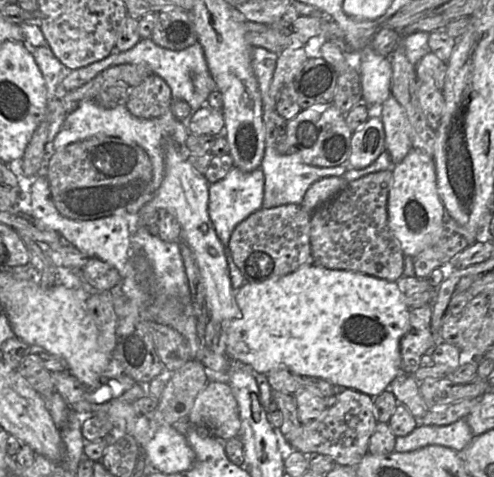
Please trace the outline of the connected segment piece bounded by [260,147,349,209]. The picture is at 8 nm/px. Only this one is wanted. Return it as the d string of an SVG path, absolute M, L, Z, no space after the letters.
M265 147L261 169L265 176L264 199L262 207L270 209L285 204L301 205L308 188L316 181L330 176L343 176L347 164L336 167L317 167L304 163L297 154L281 155L276 148Z

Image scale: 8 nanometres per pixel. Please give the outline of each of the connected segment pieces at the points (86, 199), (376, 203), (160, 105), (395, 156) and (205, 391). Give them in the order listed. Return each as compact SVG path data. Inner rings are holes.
M95 135L95 136L92 136L92 137L88 138L88 139L68 144L68 145L66 145L66 146L58 149L58 150L54 150L54 152L51 155L46 155L46 145L45 145L45 168L44 168L44 171L45 171L45 176L46 176L47 180L48 180L48 183L49 183L51 197L52 197L52 200L53 200L57 210L63 216L65 216L67 218L70 218L70 219L93 220L93 219L97 219L97 218L101 218L101 217L110 216L112 214L124 213L124 212L127 212L127 213L129 213L131 215L136 215L139 212L139 210L143 207L143 205L145 205L151 199L151 197L153 195L153 186L152 186L153 167L152 167L152 163L150 161L150 158L149 158L148 154L146 153L146 151L142 147L140 147L136 143L129 142L129 141L123 140L121 138L118 138L118 137L112 137L112 136L106 136L106 135Z
M387 169L353 180L347 183L334 198L312 213L310 244L314 265L328 269L362 272L388 281L398 281L403 276L405 255L388 225L387 204L392 175L392 170Z
M152 74L129 90L126 108L137 118L158 118L170 111L172 92L160 76Z
M392 95L382 104L381 119L385 130L385 151L389 152L393 165L396 165L412 149L412 143L404 110Z
M209 381L196 396L188 419L191 424L204 427L219 439L237 436L241 422L230 384Z

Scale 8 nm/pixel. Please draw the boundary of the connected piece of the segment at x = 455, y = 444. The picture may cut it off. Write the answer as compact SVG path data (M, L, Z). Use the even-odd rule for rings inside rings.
M466 418L448 425L418 425L406 436L396 437L396 452L410 452L427 445L441 445L456 451L464 450L472 441L473 433Z

